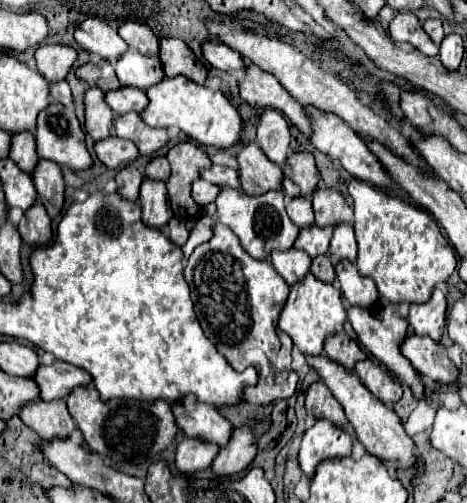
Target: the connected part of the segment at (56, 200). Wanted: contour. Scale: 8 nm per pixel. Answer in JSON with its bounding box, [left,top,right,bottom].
[32,160,64,218]

